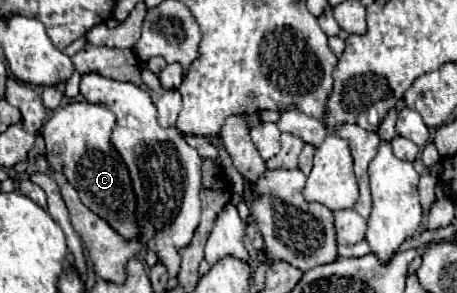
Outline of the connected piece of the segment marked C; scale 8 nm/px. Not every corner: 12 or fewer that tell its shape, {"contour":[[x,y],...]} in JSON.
{"contour":[[69,102],[43,126],[47,162],[135,238],[135,198],[111,146],[115,114]]}

